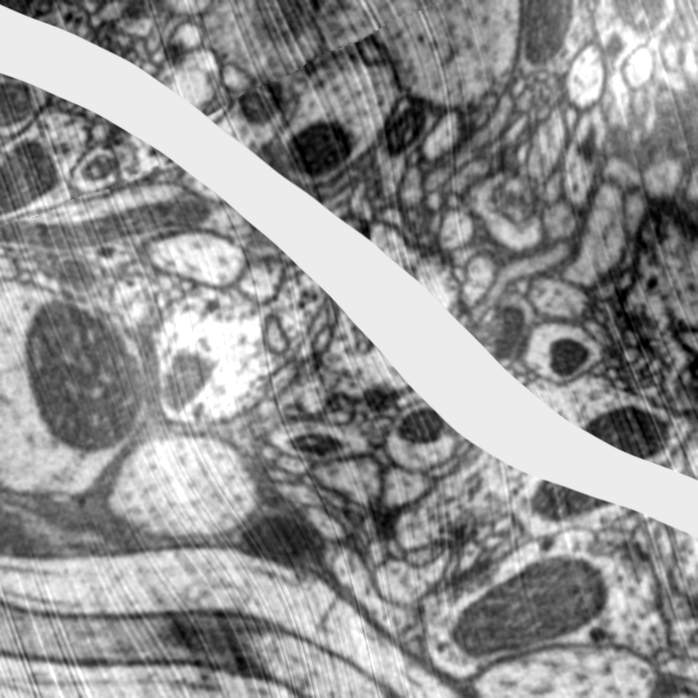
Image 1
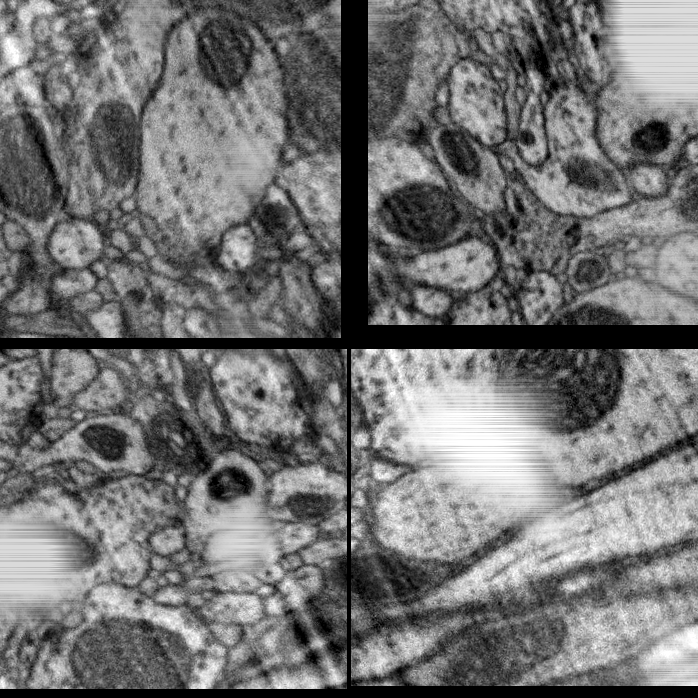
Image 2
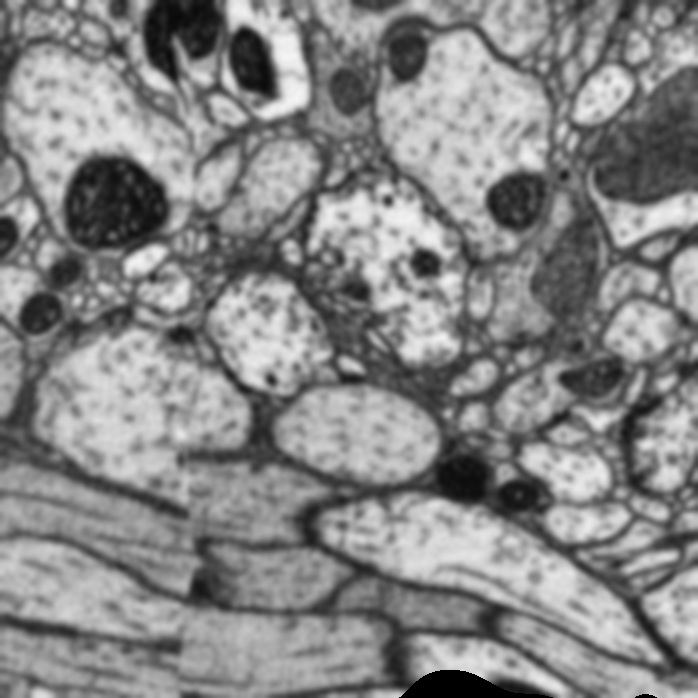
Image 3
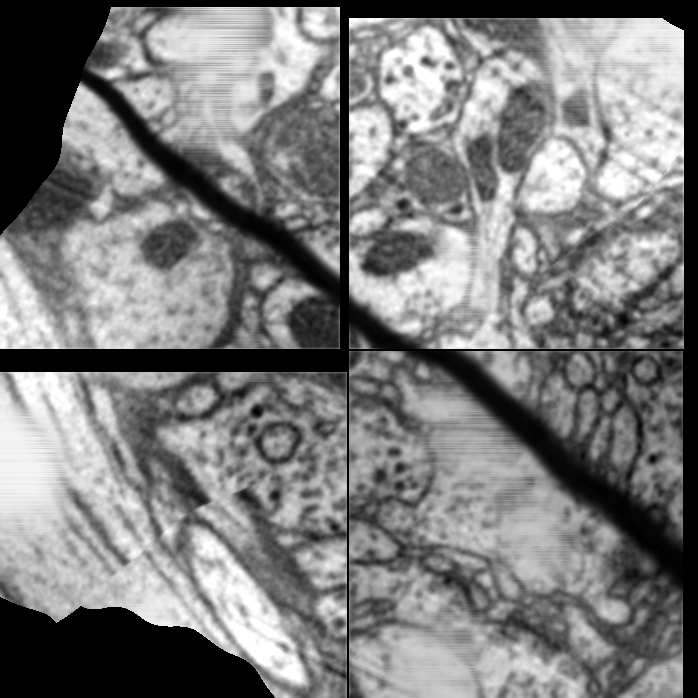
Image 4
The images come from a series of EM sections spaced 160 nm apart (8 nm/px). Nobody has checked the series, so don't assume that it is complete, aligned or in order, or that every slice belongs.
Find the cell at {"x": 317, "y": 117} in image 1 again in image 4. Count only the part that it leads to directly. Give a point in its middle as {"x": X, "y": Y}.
{"x": 553, "y": 180}

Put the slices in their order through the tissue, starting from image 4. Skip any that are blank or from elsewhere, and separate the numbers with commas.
4, 1, 2, 3

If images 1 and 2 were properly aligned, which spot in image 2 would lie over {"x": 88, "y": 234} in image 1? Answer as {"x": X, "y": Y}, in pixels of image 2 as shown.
{"x": 570, "y": 234}

